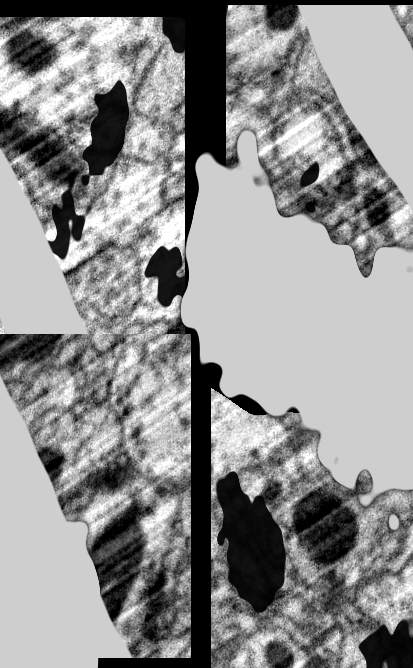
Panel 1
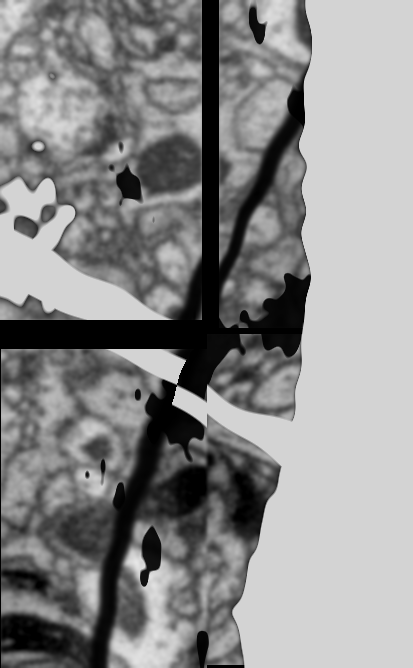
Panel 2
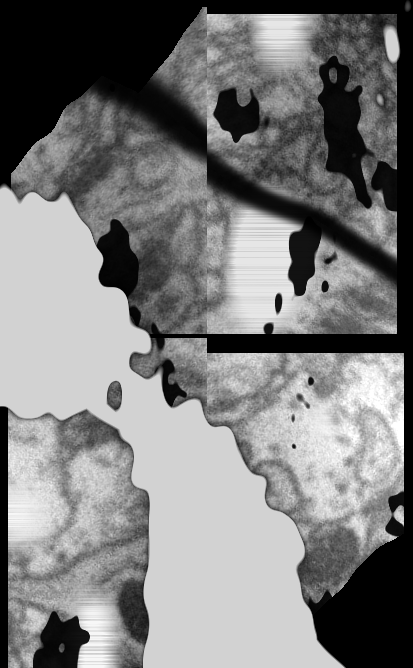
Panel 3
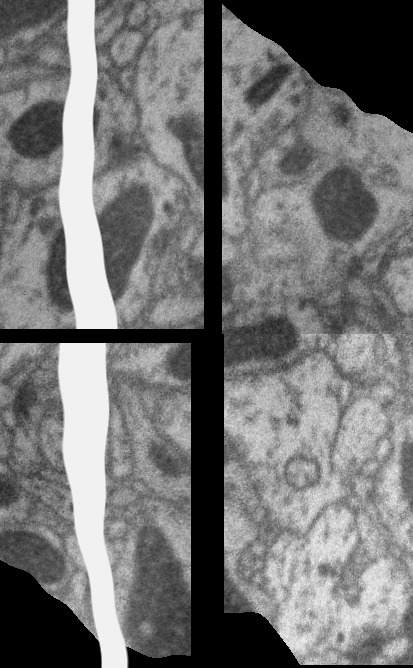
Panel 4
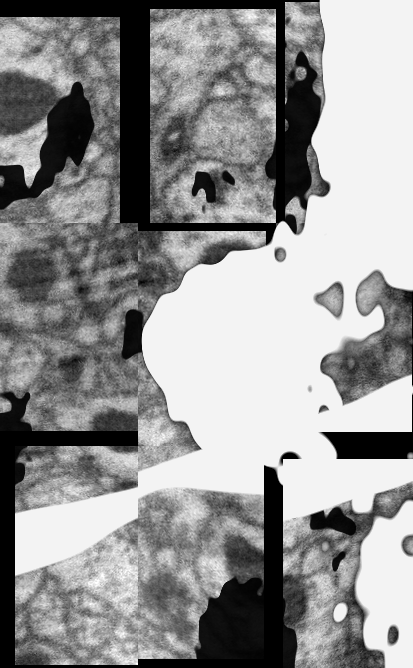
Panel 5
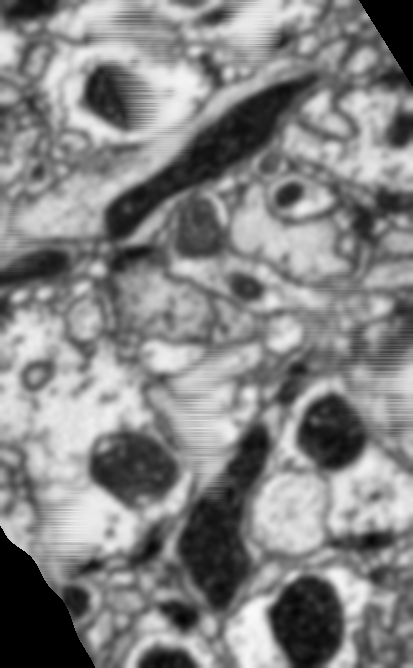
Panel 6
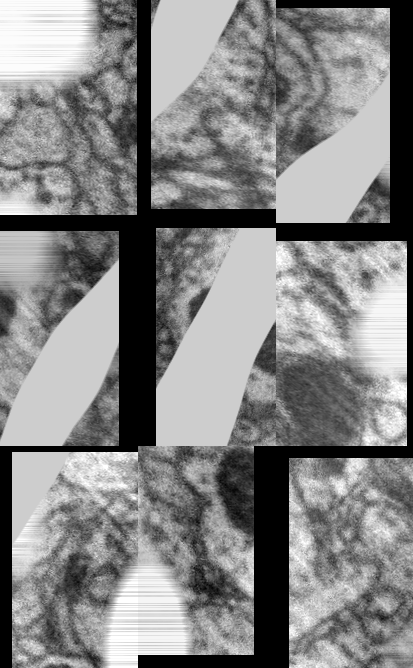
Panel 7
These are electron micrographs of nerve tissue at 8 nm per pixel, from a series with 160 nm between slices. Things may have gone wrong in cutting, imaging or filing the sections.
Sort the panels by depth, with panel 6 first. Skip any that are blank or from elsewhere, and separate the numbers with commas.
6, 2, 3, 7, 5, 1, 4

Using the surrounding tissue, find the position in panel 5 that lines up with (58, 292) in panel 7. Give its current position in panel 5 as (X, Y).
(154, 271)

